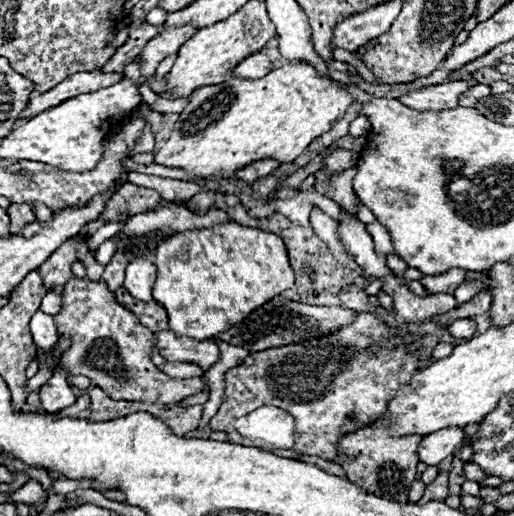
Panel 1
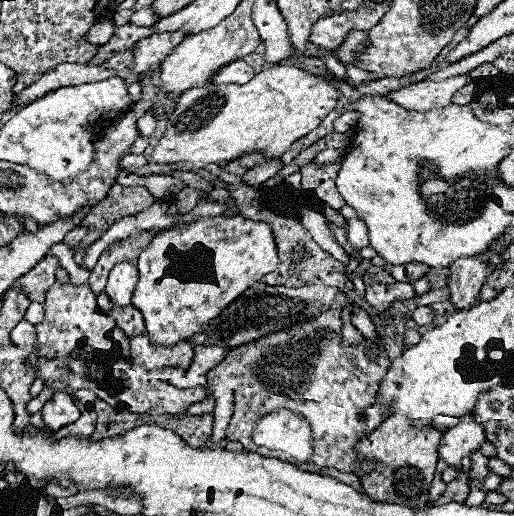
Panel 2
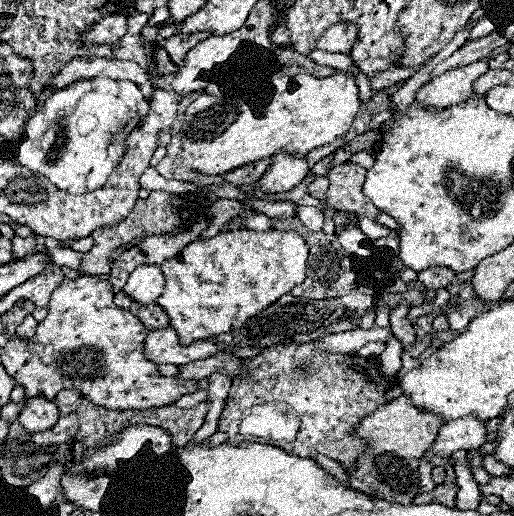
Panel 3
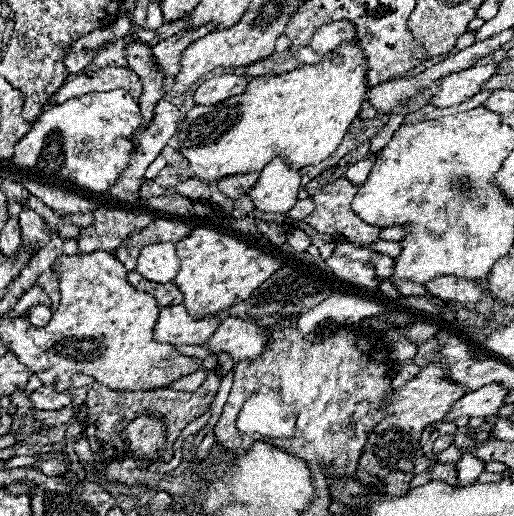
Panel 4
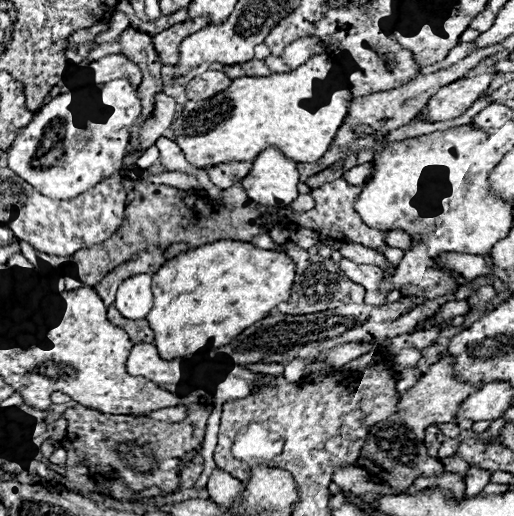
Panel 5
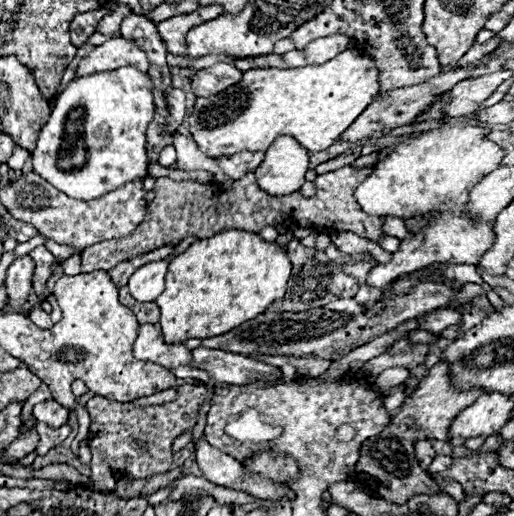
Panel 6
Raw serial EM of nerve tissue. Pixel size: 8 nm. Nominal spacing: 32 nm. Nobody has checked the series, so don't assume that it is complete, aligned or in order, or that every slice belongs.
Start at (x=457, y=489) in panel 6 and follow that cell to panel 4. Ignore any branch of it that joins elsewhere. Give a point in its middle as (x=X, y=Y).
(x=451, y=455)

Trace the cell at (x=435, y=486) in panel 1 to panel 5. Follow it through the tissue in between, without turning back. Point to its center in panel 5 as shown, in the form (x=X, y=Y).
(x=454, y=482)

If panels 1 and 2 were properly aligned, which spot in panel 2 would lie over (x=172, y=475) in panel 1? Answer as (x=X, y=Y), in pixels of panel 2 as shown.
(x=191, y=486)

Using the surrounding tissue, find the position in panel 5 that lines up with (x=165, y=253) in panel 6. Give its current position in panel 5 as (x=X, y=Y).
(x=149, y=262)

